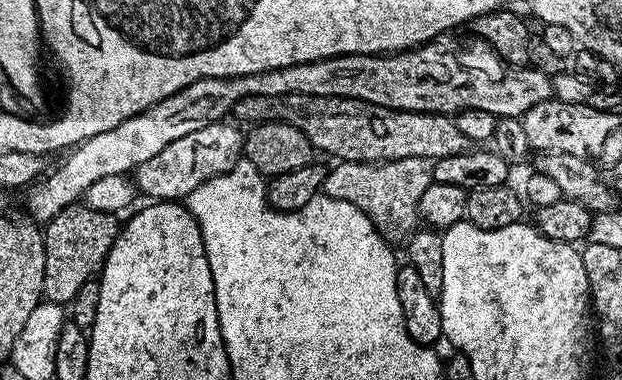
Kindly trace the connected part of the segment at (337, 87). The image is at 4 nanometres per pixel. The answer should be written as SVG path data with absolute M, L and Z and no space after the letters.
M442 35L435 37L416 49L407 49L404 53L386 53L378 55L375 53L344 53L341 57L328 57L322 61L308 61L299 63L291 67L282 69L268 69L255 75L243 75L242 77L204 77L187 87L183 87L175 95L155 103L144 113L137 113L131 119L119 123L111 131L103 131L91 139L81 142L80 145L68 150L64 154L65 162L48 175L28 186L29 209L28 216L38 223L47 223L59 211L63 211L69 205L76 205L82 200L87 187L91 183L103 179L106 175L123 173L132 174L140 165L147 163L167 143L175 143L175 139L183 139L183 135L191 135L191 131L199 131L199 127L207 127L216 121L225 121L230 116L239 103L247 95L287 95L288 93L302 93L303 95L319 95L320 97L354 97L367 103L375 103L379 107L388 109L398 109L408 113L443 113L446 115L456 115L467 112L469 109L475 111L490 112L495 117L516 117L518 119L525 116L535 103L543 103L553 97L553 82L550 74L540 73L538 69L532 67L517 67L506 77L488 77L485 73L480 73L477 69L468 69L461 65L457 58L457 53L453 50L452 36Z

